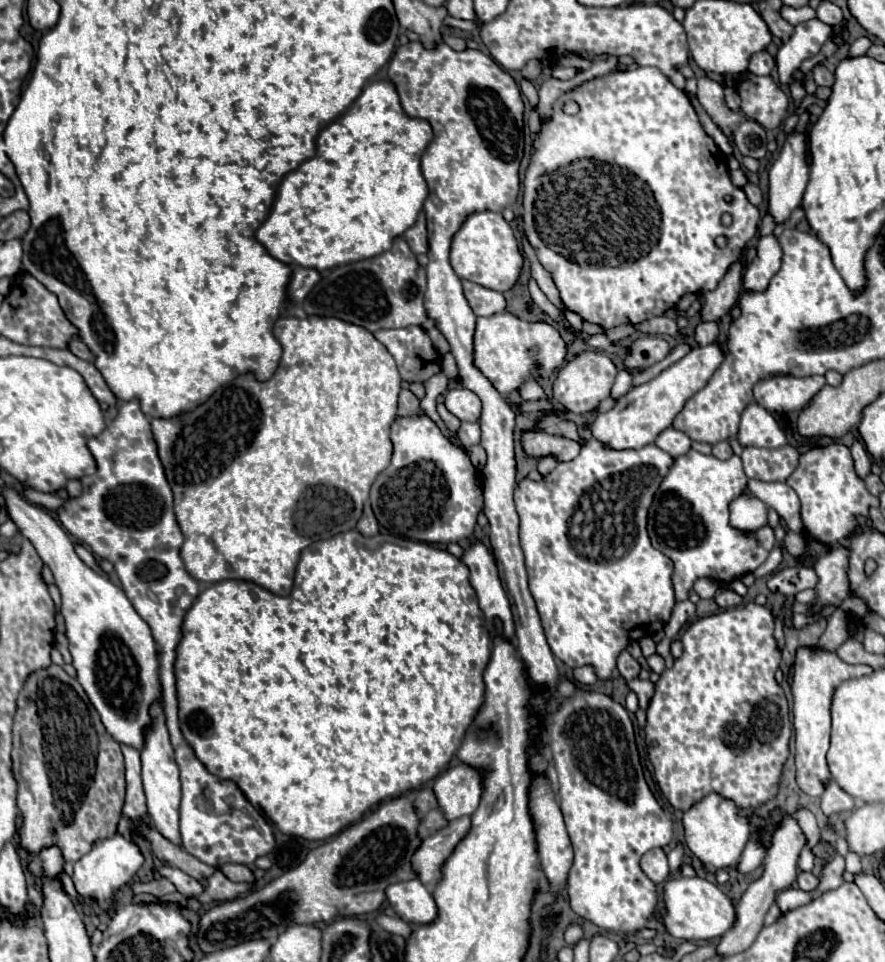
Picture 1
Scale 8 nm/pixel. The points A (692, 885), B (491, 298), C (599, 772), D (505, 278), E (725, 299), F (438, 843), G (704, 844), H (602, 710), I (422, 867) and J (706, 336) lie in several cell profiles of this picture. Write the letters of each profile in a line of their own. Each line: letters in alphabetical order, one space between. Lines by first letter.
A
B
C H
D
E
F I
G
J

